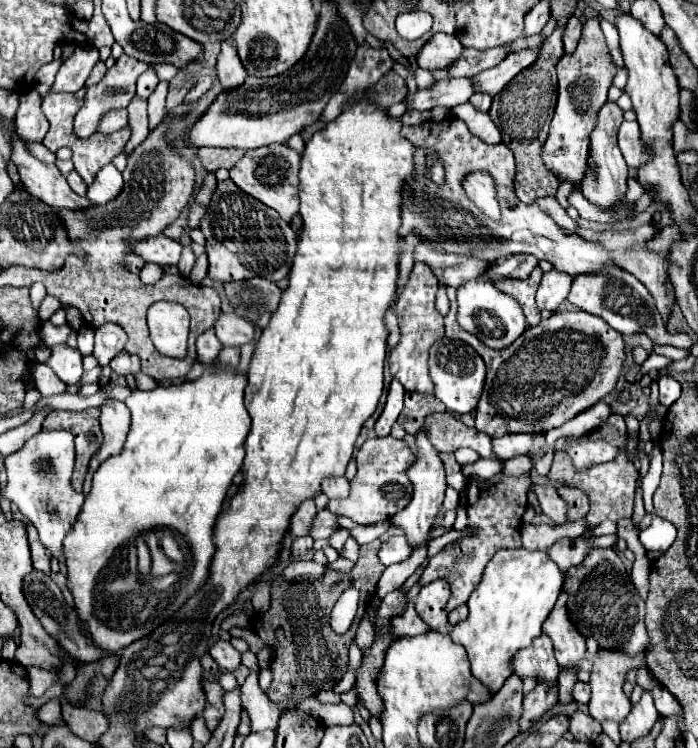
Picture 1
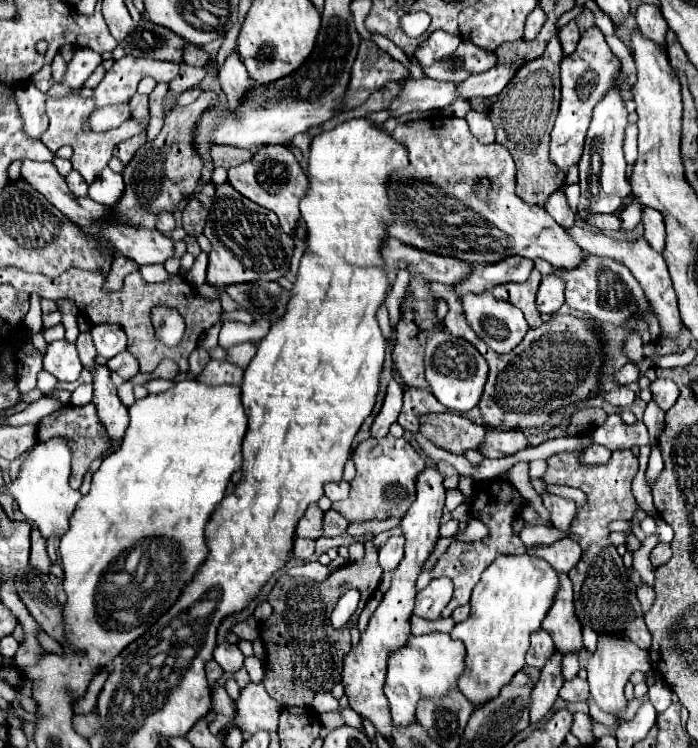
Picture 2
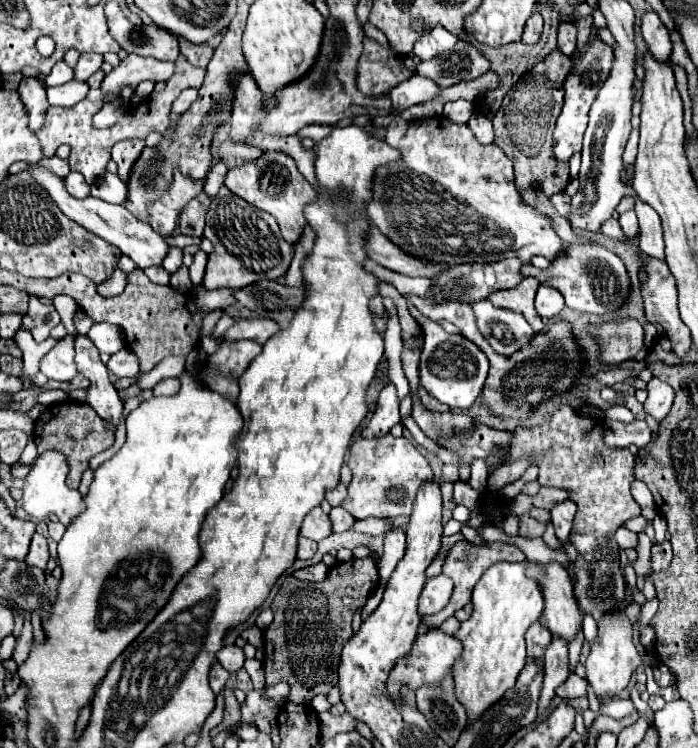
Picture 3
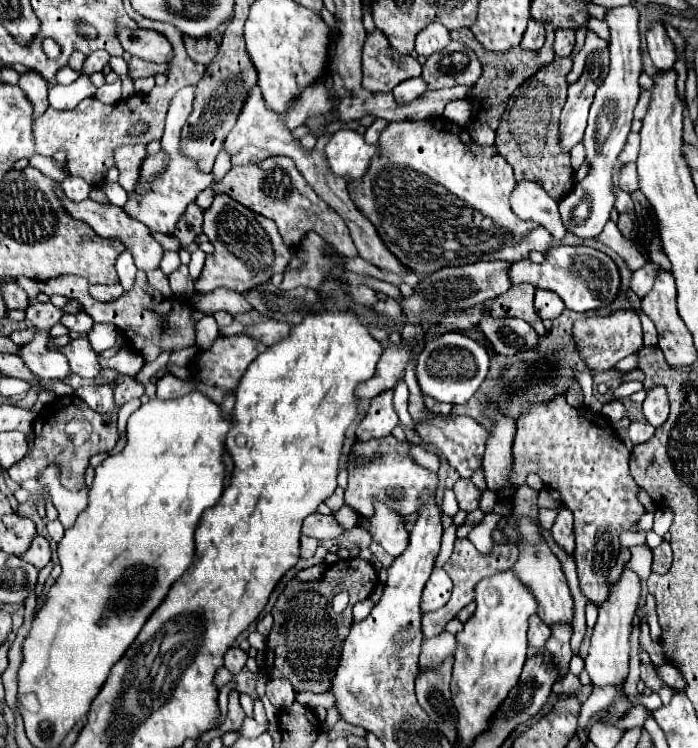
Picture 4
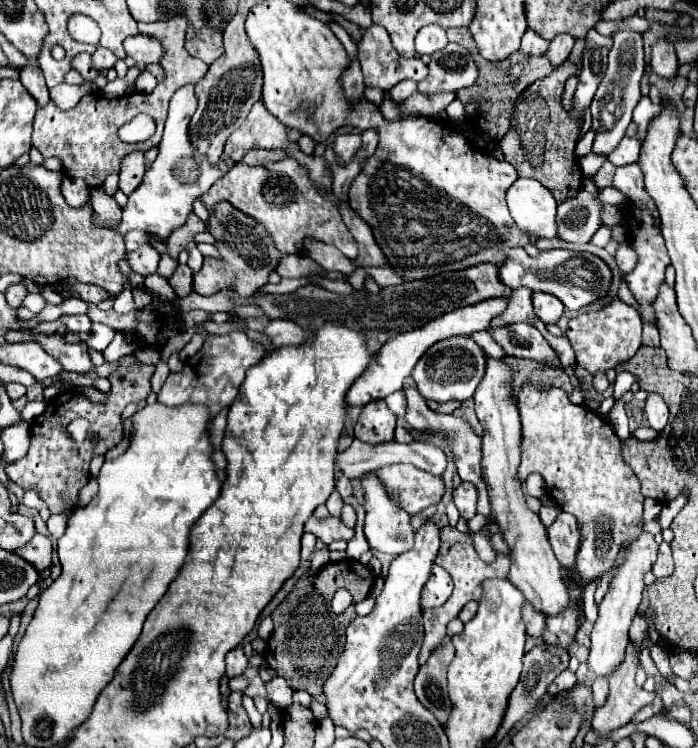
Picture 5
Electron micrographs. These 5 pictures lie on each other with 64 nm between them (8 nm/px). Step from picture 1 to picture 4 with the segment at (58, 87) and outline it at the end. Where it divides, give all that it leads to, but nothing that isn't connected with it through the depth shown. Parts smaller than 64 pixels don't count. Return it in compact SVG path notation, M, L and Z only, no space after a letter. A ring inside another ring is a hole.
M96 50L96 52L92 52L92 54L86 58L86 62L84 62L84 74L90 76L90 74L94 74L94 72L102 72L102 68L104 68L108 62L110 62L110 54L108 54L106 50Z

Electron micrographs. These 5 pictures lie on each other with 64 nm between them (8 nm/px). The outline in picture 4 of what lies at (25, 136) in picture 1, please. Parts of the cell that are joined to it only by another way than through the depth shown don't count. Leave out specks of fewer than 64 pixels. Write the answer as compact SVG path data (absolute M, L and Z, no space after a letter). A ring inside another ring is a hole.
M30 70L30 72L20 76L18 86L24 90L28 100L32 102L34 118L44 114L46 108L48 108L48 86L46 86L46 80L40 74L36 74L34 70Z

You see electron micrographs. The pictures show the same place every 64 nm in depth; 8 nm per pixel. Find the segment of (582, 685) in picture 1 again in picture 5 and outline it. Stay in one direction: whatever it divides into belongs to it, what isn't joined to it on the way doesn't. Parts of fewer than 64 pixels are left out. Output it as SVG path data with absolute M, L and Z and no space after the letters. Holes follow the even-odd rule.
M564 670L564 672L560 672L560 674L554 678L554 682L548 686L548 694L554 696L554 694L566 690L566 688L572 688L574 684L576 684L576 676L574 676L574 672Z

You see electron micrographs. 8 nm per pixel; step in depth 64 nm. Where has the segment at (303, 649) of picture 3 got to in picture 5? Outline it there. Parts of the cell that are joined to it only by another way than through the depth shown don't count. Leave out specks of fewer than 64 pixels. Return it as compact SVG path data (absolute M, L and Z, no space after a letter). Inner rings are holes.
M350 558L340 562L330 562L316 574L302 576L296 588L272 612L274 632L266 642L264 658L268 666L274 668L278 676L282 676L292 690L306 690L310 696L322 694L322 684L330 676L340 652L344 650L346 628L356 618L354 604L362 602L370 594L372 584L374 584L374 574L360 562ZM340 588L346 588L352 594L354 604L346 608L344 614L336 616L330 610L330 602L334 592Z

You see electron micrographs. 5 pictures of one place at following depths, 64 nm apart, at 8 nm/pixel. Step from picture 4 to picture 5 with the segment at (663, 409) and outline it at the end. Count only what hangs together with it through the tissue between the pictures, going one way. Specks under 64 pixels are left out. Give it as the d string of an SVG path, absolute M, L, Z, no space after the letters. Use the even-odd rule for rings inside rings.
M652 394L646 400L644 414L648 418L650 428L654 428L656 432L662 432L664 426L668 424L668 406L664 404L664 400L660 400L660 394Z

